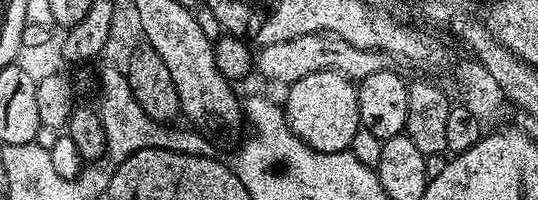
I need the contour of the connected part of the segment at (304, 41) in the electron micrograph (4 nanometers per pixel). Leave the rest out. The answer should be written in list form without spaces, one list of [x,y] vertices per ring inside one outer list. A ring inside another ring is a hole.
[[[333,33],[298,35],[289,41],[263,46],[259,52],[254,57],[255,72],[260,72],[268,81],[284,81],[283,83],[306,79],[306,75],[314,71],[339,71],[342,75],[351,77],[353,82],[359,83],[366,79],[366,75],[374,75],[374,71],[382,71],[390,65],[387,53],[375,53],[373,49],[354,47],[354,43],[348,43],[346,39]]]

